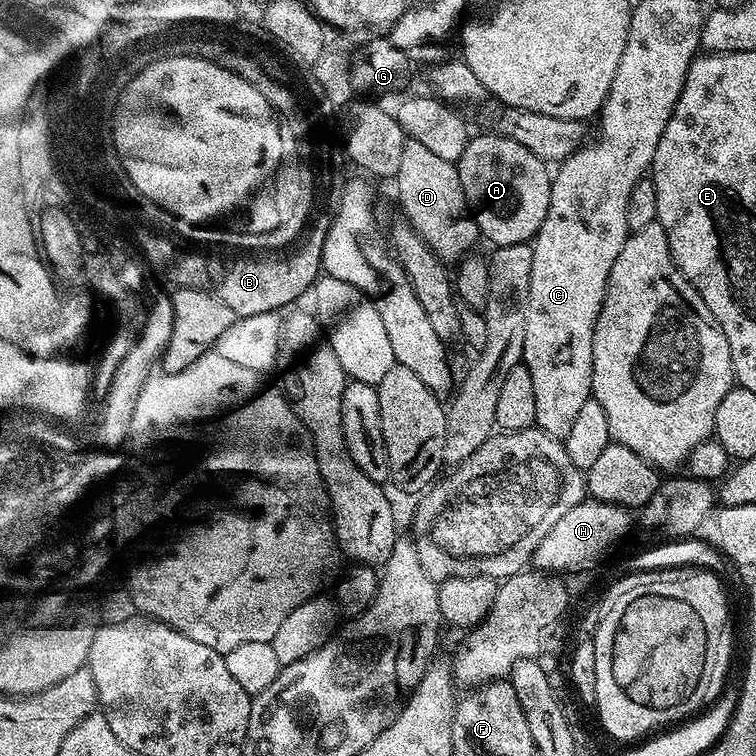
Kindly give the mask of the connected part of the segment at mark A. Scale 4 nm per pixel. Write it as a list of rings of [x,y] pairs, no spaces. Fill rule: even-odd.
[[[480,134],[469,139],[458,163],[466,198],[485,239],[498,248],[507,243],[521,247],[526,232],[540,232],[545,224],[552,201],[552,178],[548,176],[547,164],[534,155],[523,140],[504,135]]]

